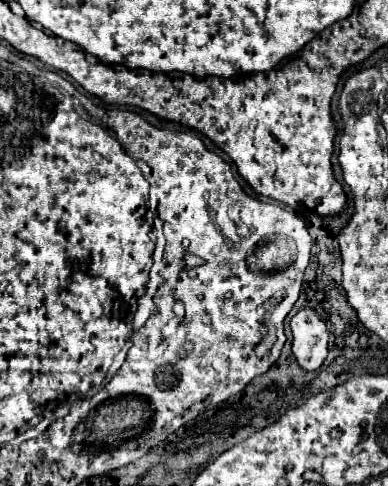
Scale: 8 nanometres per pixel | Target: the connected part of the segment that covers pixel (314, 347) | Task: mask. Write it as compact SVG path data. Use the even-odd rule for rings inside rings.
M300 308L294 318L290 320L290 328L292 328L292 352L298 358L298 364L304 370L318 370L328 354L328 332L326 332L326 324L320 320L320 316L312 310L312 308Z

